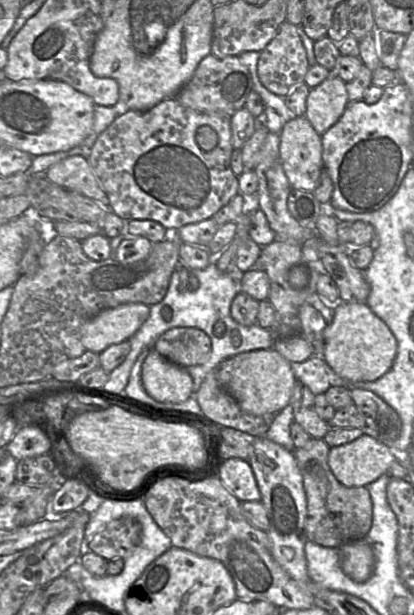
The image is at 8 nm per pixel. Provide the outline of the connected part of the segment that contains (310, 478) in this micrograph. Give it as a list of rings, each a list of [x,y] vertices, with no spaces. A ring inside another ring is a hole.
[[[311,437],[305,446],[294,450],[294,455],[307,499],[307,540],[324,547],[339,548],[367,536],[373,522],[373,506],[367,486],[346,487],[336,479],[328,464],[330,449],[323,439]]]

